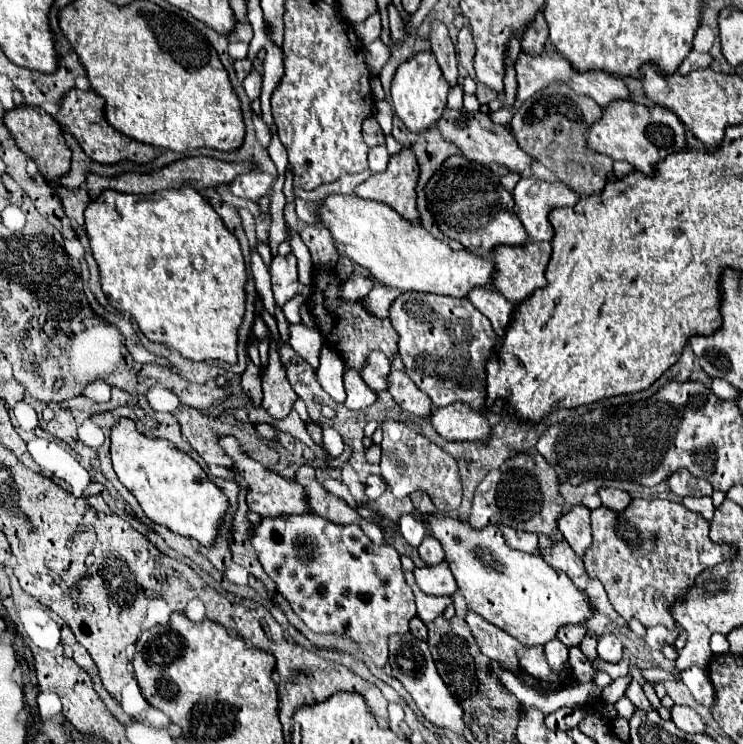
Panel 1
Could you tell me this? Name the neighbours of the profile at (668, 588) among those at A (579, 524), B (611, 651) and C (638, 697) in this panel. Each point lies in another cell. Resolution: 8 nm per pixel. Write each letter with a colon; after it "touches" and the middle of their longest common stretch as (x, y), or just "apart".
A: touches (591, 534)
B: apart
C: apart

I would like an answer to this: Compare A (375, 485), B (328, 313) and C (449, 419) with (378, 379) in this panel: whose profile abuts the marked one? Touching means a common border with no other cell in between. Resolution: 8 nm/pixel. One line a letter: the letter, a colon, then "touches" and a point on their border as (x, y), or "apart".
A: apart
B: touches (370, 352)
C: apart

